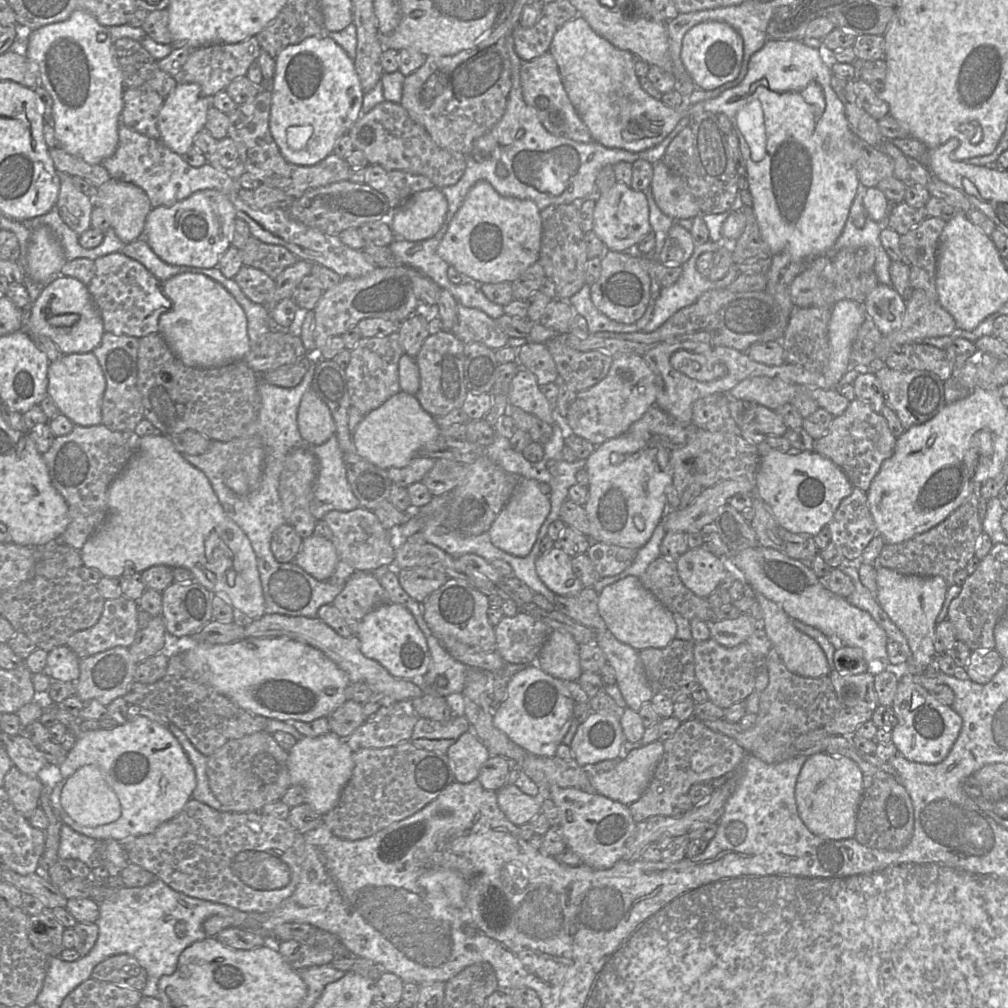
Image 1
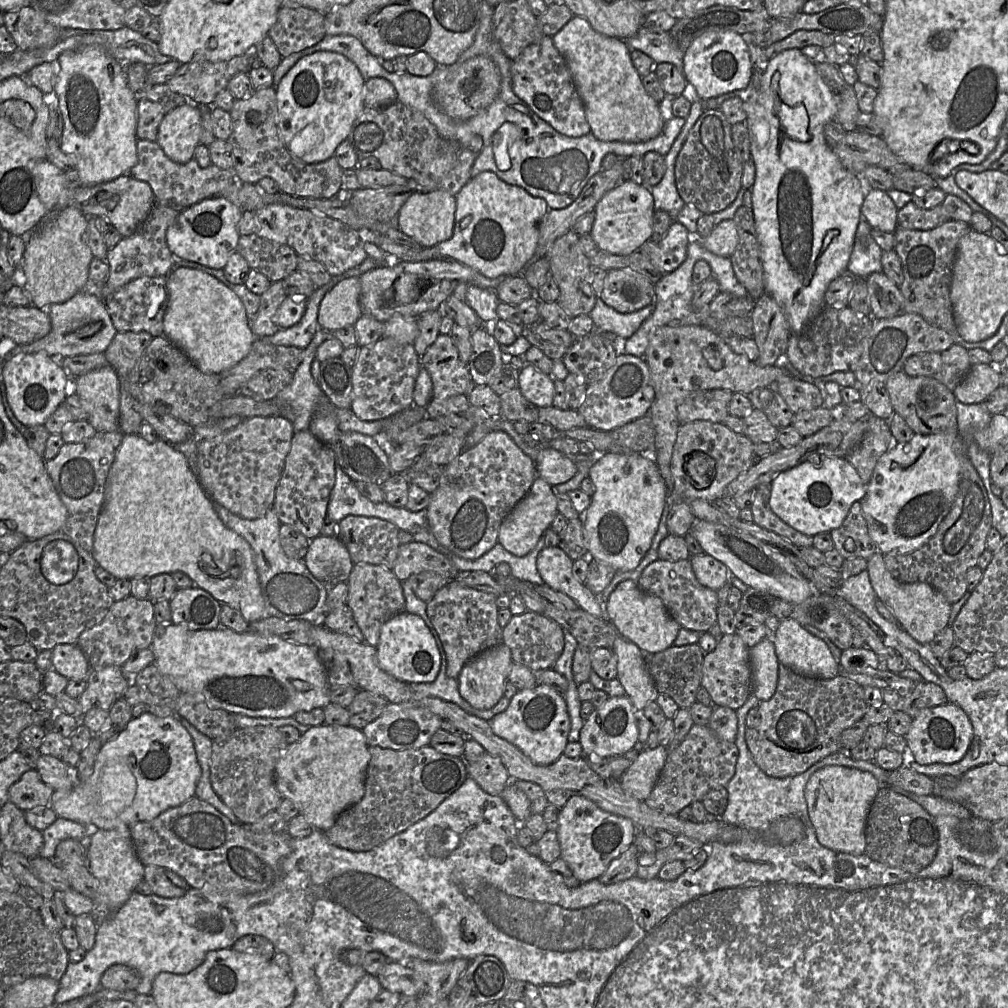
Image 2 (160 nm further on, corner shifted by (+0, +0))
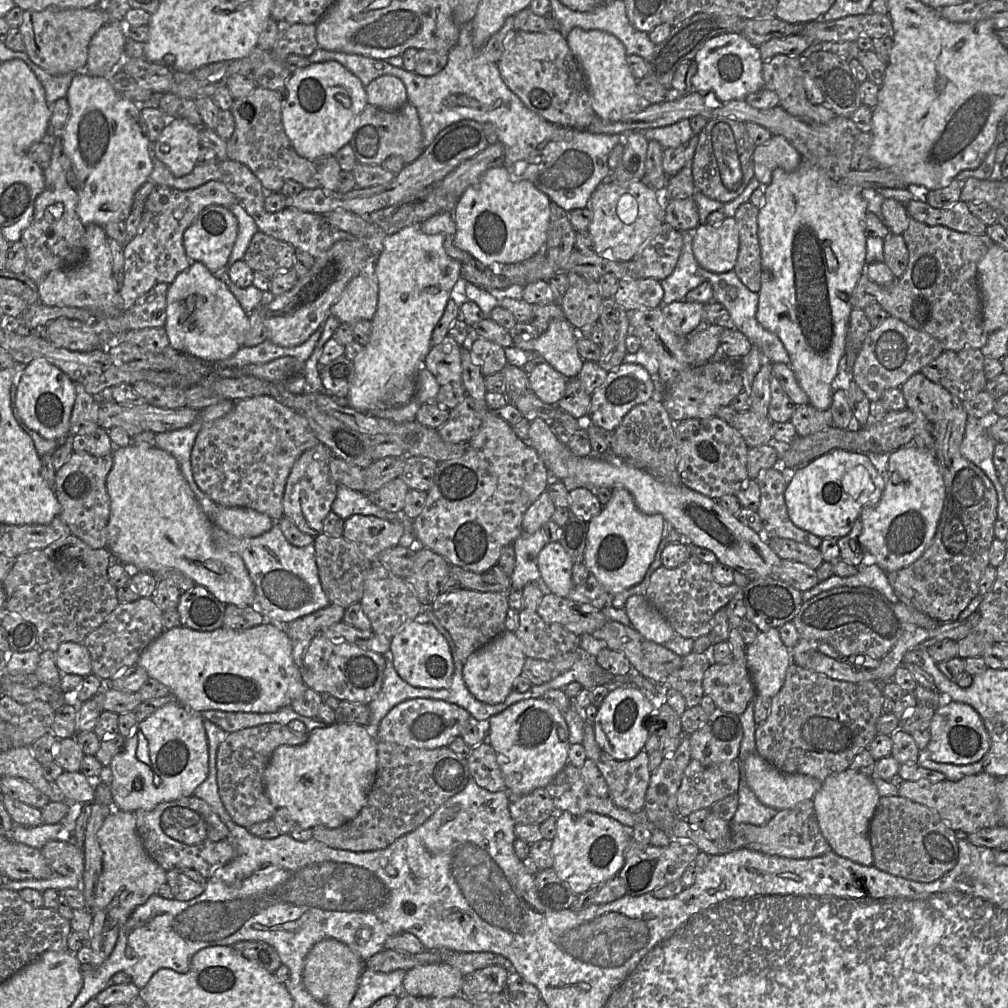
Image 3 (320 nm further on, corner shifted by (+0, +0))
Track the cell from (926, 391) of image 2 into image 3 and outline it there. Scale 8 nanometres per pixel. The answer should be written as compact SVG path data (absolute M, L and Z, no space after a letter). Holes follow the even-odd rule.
M922 373L913 374L900 387L906 407L921 413L931 424L936 459L945 485L945 503L936 534L923 554L912 564L887 573L899 600L941 622L955 622L978 595L979 581L989 566L990 550L997 520L997 493L991 480L961 455L967 412L962 401Z

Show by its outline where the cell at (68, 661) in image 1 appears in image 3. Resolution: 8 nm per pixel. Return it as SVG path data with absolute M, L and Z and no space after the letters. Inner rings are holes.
M63 642L55 651L56 665L62 674L88 676L91 671L91 657L83 643Z

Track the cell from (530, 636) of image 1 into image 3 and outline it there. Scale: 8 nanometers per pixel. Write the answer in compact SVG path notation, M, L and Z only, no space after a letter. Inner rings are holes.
M524 609L519 612L519 627L514 633L523 643L526 658L551 661L558 655L580 649L579 636Z

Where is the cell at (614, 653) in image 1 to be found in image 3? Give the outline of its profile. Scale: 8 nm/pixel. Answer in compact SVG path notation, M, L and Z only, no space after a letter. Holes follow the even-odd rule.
M559 542L547 543L537 558L540 582L545 591L560 597L568 597L574 589L573 564L569 554Z

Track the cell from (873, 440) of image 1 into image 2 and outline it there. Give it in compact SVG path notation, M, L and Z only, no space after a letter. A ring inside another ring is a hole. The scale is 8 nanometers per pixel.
M870 414L868 424L861 443L846 456L865 484L870 482L880 457L897 444L885 419Z

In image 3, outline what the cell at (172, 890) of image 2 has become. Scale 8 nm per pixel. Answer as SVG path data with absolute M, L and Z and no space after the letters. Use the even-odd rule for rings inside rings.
M190 868L167 871L167 882L174 898L178 901L189 901L202 894L208 879Z

